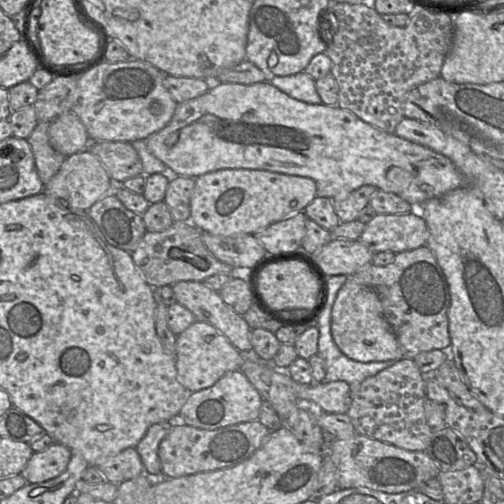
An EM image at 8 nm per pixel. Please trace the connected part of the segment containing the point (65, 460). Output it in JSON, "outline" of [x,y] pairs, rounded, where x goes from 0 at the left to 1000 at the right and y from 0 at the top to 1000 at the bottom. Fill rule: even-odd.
{"outline":[[[107,879],[95,891],[67,897],[40,938],[54,958],[81,958],[121,942],[141,913],[143,897],[127,883]]]}

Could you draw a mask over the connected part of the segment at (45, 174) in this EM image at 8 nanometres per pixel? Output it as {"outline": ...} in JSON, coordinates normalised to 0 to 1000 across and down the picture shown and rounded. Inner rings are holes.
{"outline":[[[75,242],[60,270],[62,290],[71,333],[87,367],[117,339],[133,313],[111,300],[97,278],[97,250],[101,242]]]}

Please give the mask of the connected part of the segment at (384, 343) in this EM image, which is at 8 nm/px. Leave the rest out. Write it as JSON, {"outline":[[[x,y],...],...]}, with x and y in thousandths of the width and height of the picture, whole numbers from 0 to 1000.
{"outline":[[[696,552],[675,571],[659,611],[659,671],[675,696],[692,712],[720,720],[794,714],[798,692],[788,669],[760,623],[748,581]]]}

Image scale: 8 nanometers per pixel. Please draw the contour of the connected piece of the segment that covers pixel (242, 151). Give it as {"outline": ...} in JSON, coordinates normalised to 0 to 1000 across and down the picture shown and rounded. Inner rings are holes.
{"outline":[[[524,161],[486,169],[476,165],[423,163],[417,177],[403,188],[385,196],[369,198],[351,206],[349,218],[337,242],[317,260],[294,270],[288,278],[292,296],[310,313],[319,317],[355,349],[391,353],[415,341],[438,335],[504,335],[530,337],[569,347],[613,351],[621,355],[629,371],[629,389],[661,395],[675,387],[688,387],[716,369],[736,367],[750,377],[782,383],[823,411],[833,411],[845,399],[869,393],[885,383],[919,369],[921,357],[915,343],[893,315],[843,290],[813,282],[782,266],[760,262],[746,252],[722,242],[692,218],[675,214],[671,208],[653,210],[637,206],[613,206],[577,194],[536,163]]]}

